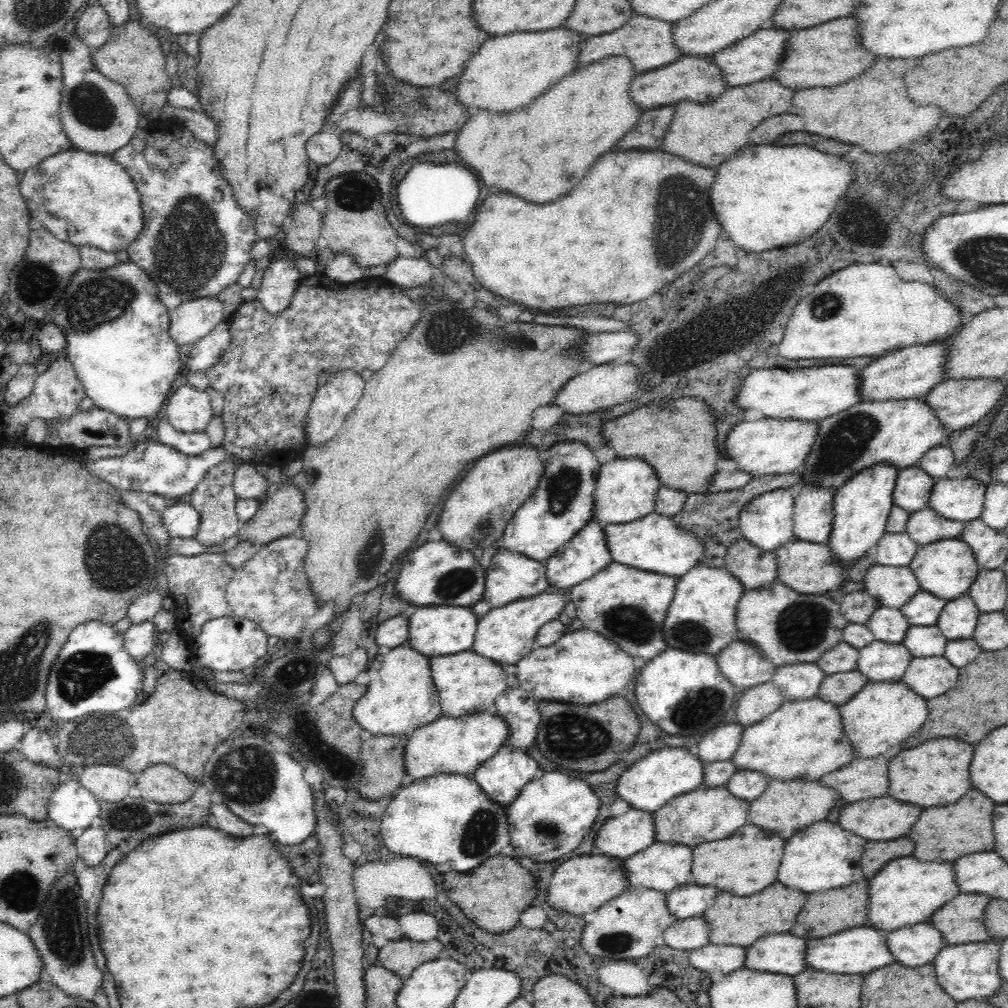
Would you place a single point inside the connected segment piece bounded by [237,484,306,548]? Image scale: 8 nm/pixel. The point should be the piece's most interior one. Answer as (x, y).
(281, 514)

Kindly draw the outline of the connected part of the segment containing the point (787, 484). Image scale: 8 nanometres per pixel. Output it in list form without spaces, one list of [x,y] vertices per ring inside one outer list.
[[[796,472],[777,476],[776,474],[768,476],[760,476],[753,478],[746,486],[738,490],[722,491],[715,493],[688,493],[688,498],[684,500],[684,508],[680,510],[673,518],[673,522],[678,523],[680,527],[692,531],[694,535],[698,535],[704,543],[704,557],[700,558],[698,564],[712,566],[712,568],[720,568],[724,564],[724,556],[726,550],[734,544],[735,540],[741,537],[741,528],[739,527],[740,512],[746,508],[745,506],[758,495],[770,492],[776,489],[798,489],[798,484],[803,480],[803,476]]]

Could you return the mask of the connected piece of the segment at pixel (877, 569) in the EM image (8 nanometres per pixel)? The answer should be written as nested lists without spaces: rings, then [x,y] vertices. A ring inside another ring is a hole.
[[[874,564],[866,570],[865,579],[858,587],[876,599],[880,607],[897,609],[921,591],[916,575],[909,566],[890,567],[880,564]]]

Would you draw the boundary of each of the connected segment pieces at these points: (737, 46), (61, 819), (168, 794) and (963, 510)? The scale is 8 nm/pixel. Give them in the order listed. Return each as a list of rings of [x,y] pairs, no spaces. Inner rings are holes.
[[[773,26],[757,30],[752,36],[736,41],[726,50],[721,50],[718,54],[714,54],[712,60],[720,68],[720,72],[724,76],[724,82],[728,86],[744,86],[744,84],[752,84],[752,82],[770,78],[784,54],[784,48],[787,46],[786,42],[790,38],[788,34],[791,35],[791,32]]]
[[[79,781],[62,783],[48,800],[48,818],[60,828],[75,833],[90,826],[93,818],[99,816],[98,799]]]
[[[167,764],[146,767],[137,775],[136,785],[140,789],[141,797],[160,804],[186,802],[194,794],[196,784],[199,783]]]
[[[971,477],[966,480],[938,479],[933,485],[928,506],[953,522],[981,519],[986,488]]]

